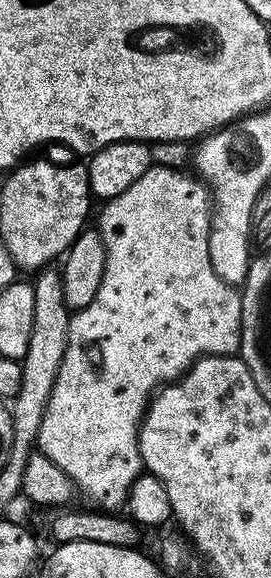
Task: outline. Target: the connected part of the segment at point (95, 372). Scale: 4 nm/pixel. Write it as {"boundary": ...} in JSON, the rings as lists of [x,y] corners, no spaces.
{"boundary":[[[152,164],[149,171],[145,171],[145,175],[141,175],[141,179],[137,179],[137,183],[133,183],[133,187],[129,187],[125,191],[121,191],[121,195],[110,198],[106,202],[107,205],[99,213],[99,222],[97,222],[97,228],[99,233],[103,237],[105,243],[105,249],[107,255],[105,257],[105,275],[101,279],[101,287],[97,291],[97,299],[93,299],[93,303],[89,303],[89,307],[84,309],[77,309],[72,312],[71,322],[69,323],[69,335],[67,336],[67,346],[65,347],[65,355],[61,359],[61,367],[57,371],[57,379],[53,383],[53,391],[51,392],[51,398],[47,404],[47,410],[43,416],[43,422],[39,428],[39,439],[37,442],[38,448],[41,452],[48,457],[53,463],[57,463],[57,467],[61,467],[61,471],[65,471],[65,475],[69,475],[69,479],[76,487],[76,490],[80,494],[84,493],[92,506],[98,507],[103,511],[119,511],[127,504],[127,496],[131,490],[131,484],[138,479],[141,475],[141,462],[139,460],[139,425],[143,422],[143,414],[147,412],[147,406],[153,396],[153,394],[164,383],[170,383],[172,381],[179,380],[192,365],[201,357],[206,357],[212,353],[226,353],[228,355],[235,355],[239,353],[239,340],[242,335],[242,299],[240,297],[240,290],[234,285],[230,285],[227,281],[221,279],[221,275],[217,275],[217,271],[213,267],[211,262],[211,252],[209,251],[209,235],[211,234],[211,215],[213,212],[213,197],[209,192],[208,186],[204,184],[198,176],[192,175],[190,172],[184,171],[182,168],[170,169],[168,166],[159,166]]]}

